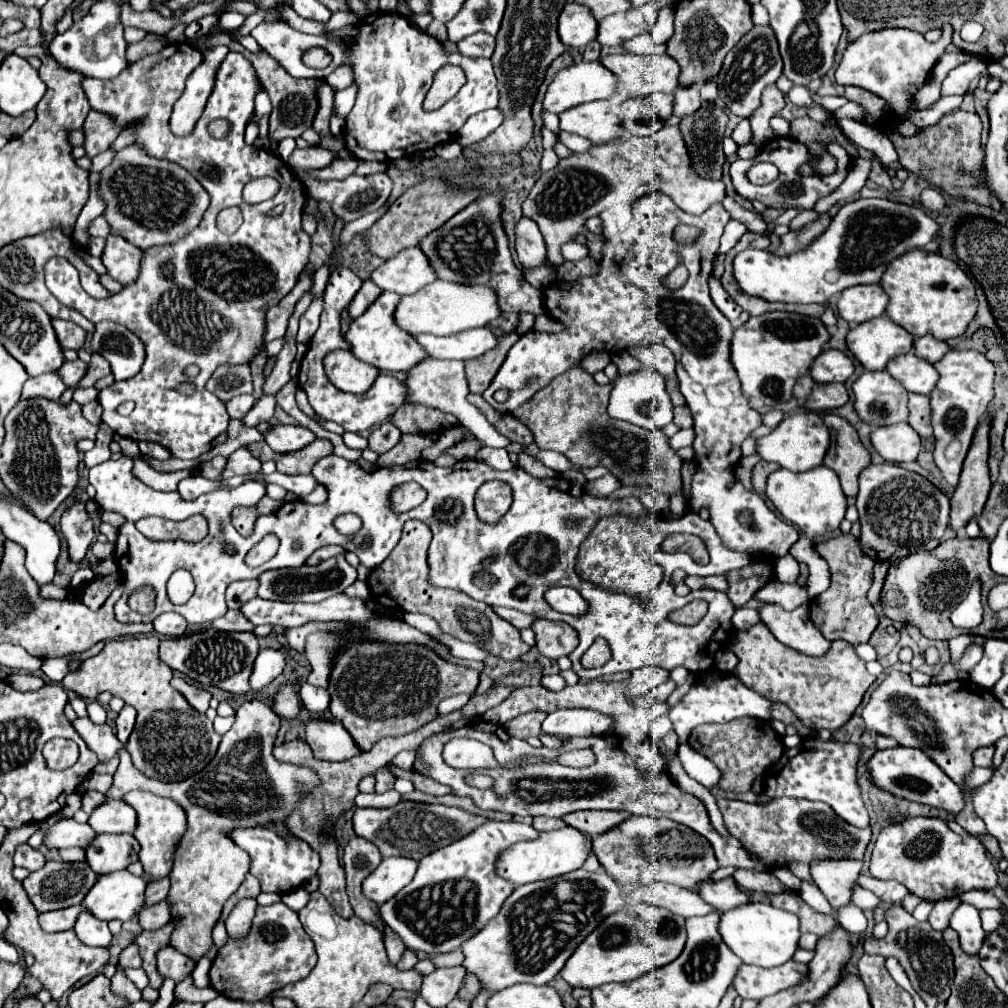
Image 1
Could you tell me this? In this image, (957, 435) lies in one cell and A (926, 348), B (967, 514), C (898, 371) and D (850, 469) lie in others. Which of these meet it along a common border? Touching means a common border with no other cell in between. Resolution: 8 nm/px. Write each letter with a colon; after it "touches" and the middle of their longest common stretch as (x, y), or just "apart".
A: touches (943, 356)
B: touches (967, 451)
C: touches (938, 379)
D: apart

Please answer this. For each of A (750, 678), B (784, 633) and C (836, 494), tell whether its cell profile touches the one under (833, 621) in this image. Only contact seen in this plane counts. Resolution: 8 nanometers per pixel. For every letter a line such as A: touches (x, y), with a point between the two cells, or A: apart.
A: touches (844, 640)
B: touches (815, 624)
C: touches (828, 570)

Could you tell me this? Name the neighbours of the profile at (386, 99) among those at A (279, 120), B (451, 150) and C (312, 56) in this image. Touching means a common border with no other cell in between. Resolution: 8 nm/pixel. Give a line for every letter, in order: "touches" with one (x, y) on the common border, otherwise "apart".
A: touches (287, 71)
B: touches (442, 142)
C: touches (316, 67)

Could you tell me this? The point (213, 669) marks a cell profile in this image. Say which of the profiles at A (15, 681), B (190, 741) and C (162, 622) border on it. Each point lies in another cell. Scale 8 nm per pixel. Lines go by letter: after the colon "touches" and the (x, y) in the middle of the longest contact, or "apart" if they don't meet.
A: apart
B: touches (162, 659)
C: touches (173, 637)

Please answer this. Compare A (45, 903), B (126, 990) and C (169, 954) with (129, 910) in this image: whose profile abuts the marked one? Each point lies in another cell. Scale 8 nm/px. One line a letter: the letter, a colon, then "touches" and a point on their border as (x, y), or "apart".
A: touches (90, 889)
B: apart
C: apart

